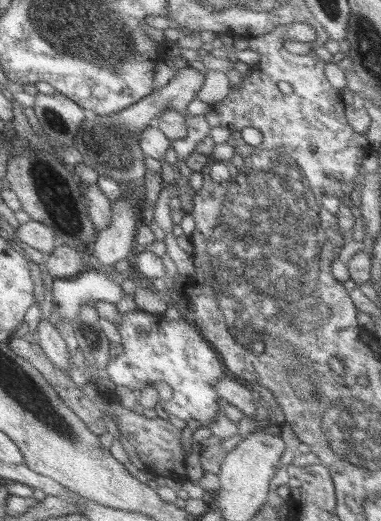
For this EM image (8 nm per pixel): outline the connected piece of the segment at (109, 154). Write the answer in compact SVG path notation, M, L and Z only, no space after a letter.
M197 64L179 69L167 85L135 101L135 104L129 105L126 109L121 109L119 113L103 116L89 115L79 125L78 133L71 145L81 154L81 163L91 167L98 175L105 175L123 186L141 181L145 173L146 156L141 153L137 145L139 134L153 126L155 120L165 111L175 111L181 114L185 112L187 104L195 99L197 91L203 85L204 71Z

